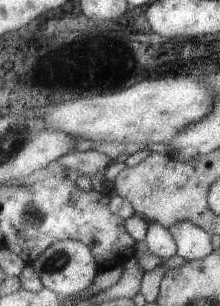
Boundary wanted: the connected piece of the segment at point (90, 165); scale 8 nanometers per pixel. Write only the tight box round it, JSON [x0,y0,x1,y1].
[58,150,115,176]

